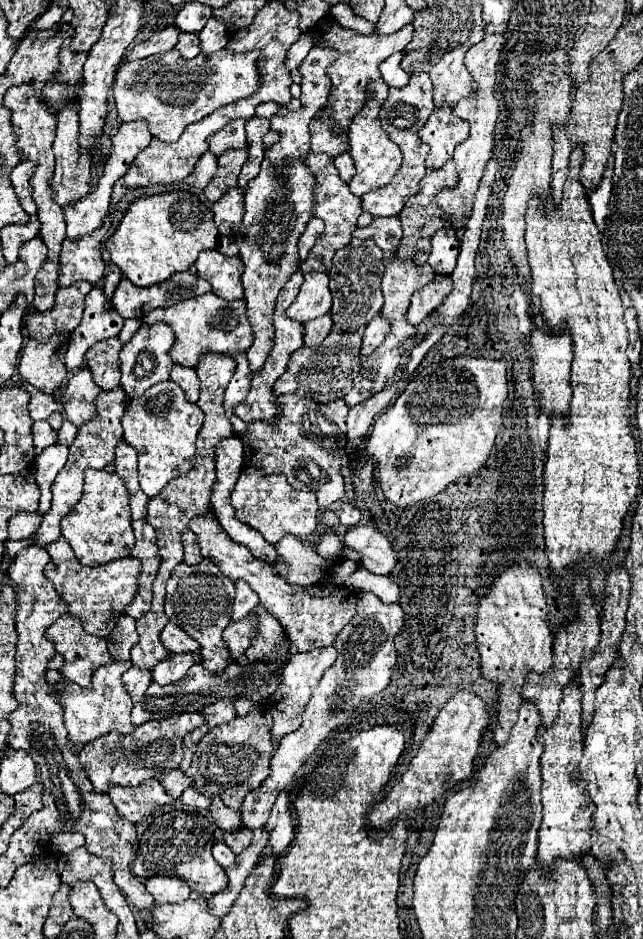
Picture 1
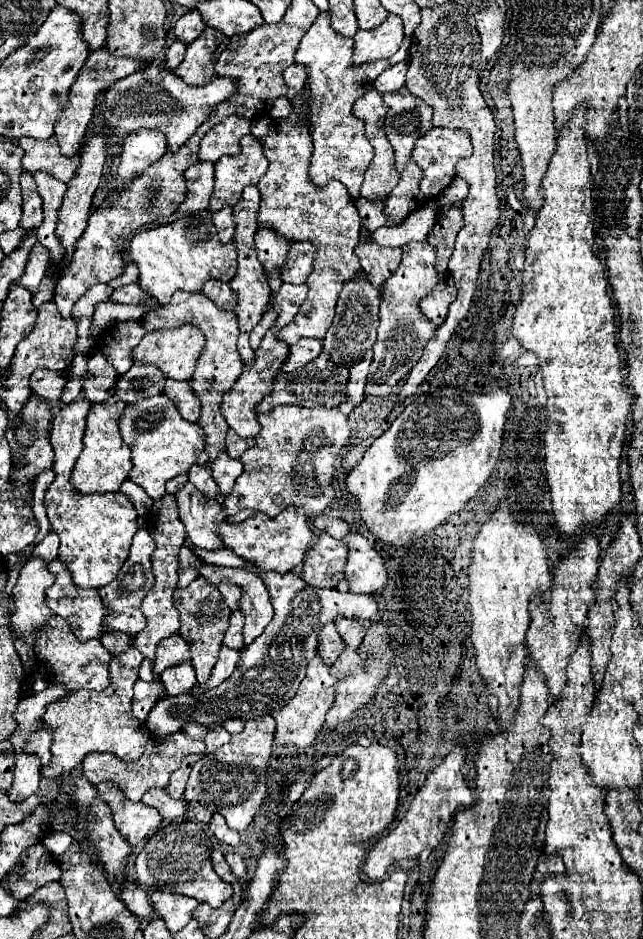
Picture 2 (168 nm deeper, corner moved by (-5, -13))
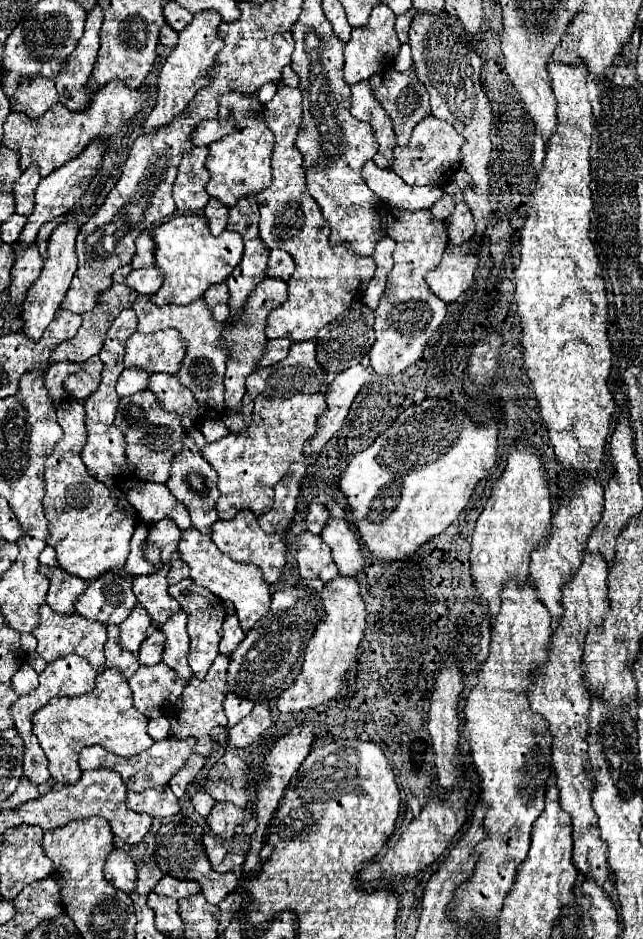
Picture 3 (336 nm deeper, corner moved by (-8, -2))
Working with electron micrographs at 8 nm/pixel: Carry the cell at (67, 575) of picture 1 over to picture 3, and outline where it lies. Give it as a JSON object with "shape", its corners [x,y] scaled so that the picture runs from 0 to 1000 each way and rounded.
{"shape":[[[61,601],[61,609],[67,609],[76,616],[73,645],[89,654],[114,654],[117,652],[114,641],[132,630],[135,620],[104,611],[98,605],[79,605]]]}

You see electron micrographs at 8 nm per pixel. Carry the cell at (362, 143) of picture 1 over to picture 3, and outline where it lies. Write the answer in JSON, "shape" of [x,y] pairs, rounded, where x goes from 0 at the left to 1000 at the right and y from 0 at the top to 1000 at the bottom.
{"shape":[[[568,85],[546,92],[546,121],[555,128],[577,132],[583,147],[589,151],[589,159],[580,167],[580,173],[589,179],[605,179],[611,173],[611,166],[608,166],[611,158],[617,155],[614,141],[608,134],[608,126],[599,121],[599,117],[580,104],[577,92]]]}

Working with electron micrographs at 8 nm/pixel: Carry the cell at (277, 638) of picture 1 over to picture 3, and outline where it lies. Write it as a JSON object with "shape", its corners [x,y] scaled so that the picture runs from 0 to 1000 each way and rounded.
{"shape":[[[294,562],[294,564],[281,567],[275,588],[285,594],[285,599],[294,603],[294,607],[297,607],[294,616],[303,622],[319,624],[334,635],[341,635],[347,639],[359,639],[365,643],[372,665],[381,673],[390,671],[393,665],[418,652],[421,628],[418,628],[418,622],[409,618],[409,609],[397,601],[378,601],[378,599],[359,596],[353,590],[341,588],[341,584],[328,577],[325,571],[306,567],[303,562]]]}

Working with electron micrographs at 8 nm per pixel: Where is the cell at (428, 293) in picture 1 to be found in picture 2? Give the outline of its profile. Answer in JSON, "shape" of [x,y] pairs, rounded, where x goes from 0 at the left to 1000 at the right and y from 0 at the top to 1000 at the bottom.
{"shape":[[[684,291],[684,299],[672,312],[653,321],[653,329],[666,342],[684,348],[697,335],[697,325],[709,318],[709,306],[700,291]]]}

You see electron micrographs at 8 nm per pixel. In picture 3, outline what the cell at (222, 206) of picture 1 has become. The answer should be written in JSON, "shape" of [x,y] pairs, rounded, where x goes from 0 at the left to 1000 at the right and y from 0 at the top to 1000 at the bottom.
{"shape":[[[325,213],[325,217],[319,219],[316,228],[322,230],[325,234],[325,245],[331,251],[344,249],[350,245],[350,239],[353,239],[353,230],[356,230],[356,224],[341,215],[341,213]]]}

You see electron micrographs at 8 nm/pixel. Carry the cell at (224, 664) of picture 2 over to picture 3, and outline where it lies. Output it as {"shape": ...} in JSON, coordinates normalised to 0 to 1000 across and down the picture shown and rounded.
{"shape":[[[341,696],[334,701],[334,707],[328,707],[319,724],[297,722],[291,733],[285,735],[285,741],[272,748],[272,754],[266,754],[263,760],[260,760],[260,765],[266,769],[263,786],[266,788],[303,786],[306,792],[303,792],[300,801],[309,803],[309,805],[325,805],[331,801],[334,788],[328,786],[328,777],[334,773],[353,773],[353,763],[347,758],[347,745],[350,745],[350,737],[353,737],[353,722],[350,722],[353,711],[356,711],[356,701]]]}

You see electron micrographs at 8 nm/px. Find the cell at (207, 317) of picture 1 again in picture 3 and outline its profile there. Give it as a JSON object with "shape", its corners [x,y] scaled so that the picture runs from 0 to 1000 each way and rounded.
{"shape":[[[263,349],[241,356],[204,356],[194,368],[194,392],[222,392],[226,396],[272,398],[288,377],[288,364]]]}

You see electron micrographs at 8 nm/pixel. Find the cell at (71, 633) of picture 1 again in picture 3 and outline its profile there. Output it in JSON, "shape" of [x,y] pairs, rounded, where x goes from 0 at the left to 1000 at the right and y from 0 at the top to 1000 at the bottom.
{"shape":[[[73,643],[61,647],[64,665],[51,671],[51,677],[58,679],[58,694],[70,701],[70,705],[82,705],[92,699],[120,696],[135,701],[151,716],[160,716],[160,688],[166,684],[166,669],[163,665],[126,658],[123,654],[86,654]]]}

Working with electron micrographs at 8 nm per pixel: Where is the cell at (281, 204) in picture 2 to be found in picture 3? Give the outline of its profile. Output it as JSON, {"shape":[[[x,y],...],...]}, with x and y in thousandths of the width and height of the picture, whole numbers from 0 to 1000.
{"shape":[[[434,92],[421,109],[412,111],[412,130],[428,143],[428,158],[421,166],[425,194],[415,202],[397,209],[406,226],[403,245],[409,258],[425,266],[443,266],[459,277],[459,290],[446,298],[449,311],[440,326],[418,332],[412,358],[449,360],[456,364],[487,362],[496,349],[521,341],[568,311],[580,290],[580,275],[555,273],[540,260],[512,260],[512,239],[499,230],[496,217],[474,200],[471,164],[459,158],[459,147],[468,134],[468,98],[465,94]]]}

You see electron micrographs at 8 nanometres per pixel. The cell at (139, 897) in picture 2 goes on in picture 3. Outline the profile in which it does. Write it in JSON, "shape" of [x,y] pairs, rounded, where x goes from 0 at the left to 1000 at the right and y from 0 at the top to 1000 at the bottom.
{"shape":[[[176,905],[163,918],[163,937],[191,950],[207,950],[213,939],[213,922],[198,905]]]}

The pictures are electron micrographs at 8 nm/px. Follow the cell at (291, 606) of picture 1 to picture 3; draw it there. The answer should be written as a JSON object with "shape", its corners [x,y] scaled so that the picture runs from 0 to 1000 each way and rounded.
{"shape":[[[288,462],[285,466],[285,477],[281,481],[275,481],[266,490],[266,498],[263,498],[263,511],[257,513],[257,518],[263,520],[263,524],[288,537],[294,550],[297,550],[297,558],[303,564],[316,567],[316,569],[328,569],[325,562],[328,558],[341,552],[337,550],[337,543],[334,543],[334,537],[337,537],[337,530],[341,530],[341,522],[337,522],[337,505],[334,501],[328,498],[325,492],[316,490],[316,486],[309,483],[309,477],[306,473]]]}

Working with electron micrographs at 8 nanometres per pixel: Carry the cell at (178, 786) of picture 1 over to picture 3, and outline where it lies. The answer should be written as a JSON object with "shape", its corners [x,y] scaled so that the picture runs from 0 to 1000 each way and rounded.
{"shape":[[[263,837],[232,839],[226,843],[201,843],[198,858],[207,865],[232,867],[235,871],[263,871],[278,865],[278,854]]]}

